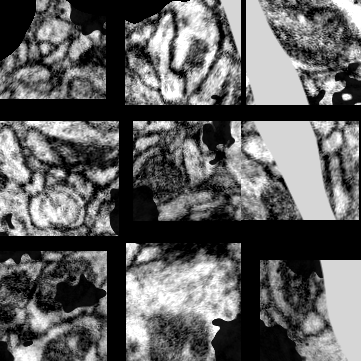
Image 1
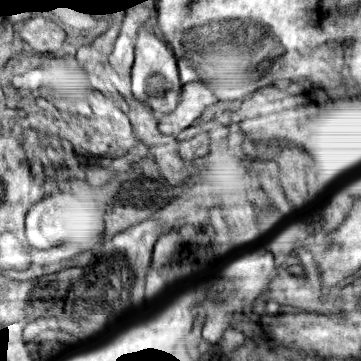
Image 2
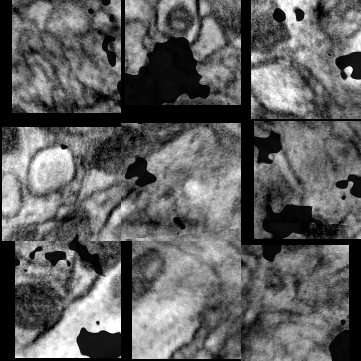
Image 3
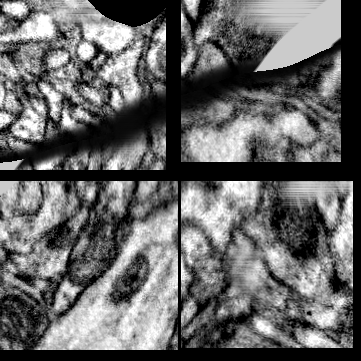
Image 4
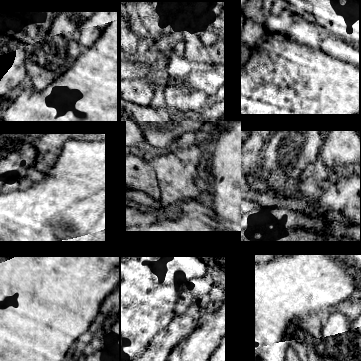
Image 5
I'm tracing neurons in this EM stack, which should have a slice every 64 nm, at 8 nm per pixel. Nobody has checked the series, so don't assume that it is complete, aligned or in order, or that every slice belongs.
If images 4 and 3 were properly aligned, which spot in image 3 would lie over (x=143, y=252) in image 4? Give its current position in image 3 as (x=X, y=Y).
(x=157, y=249)

